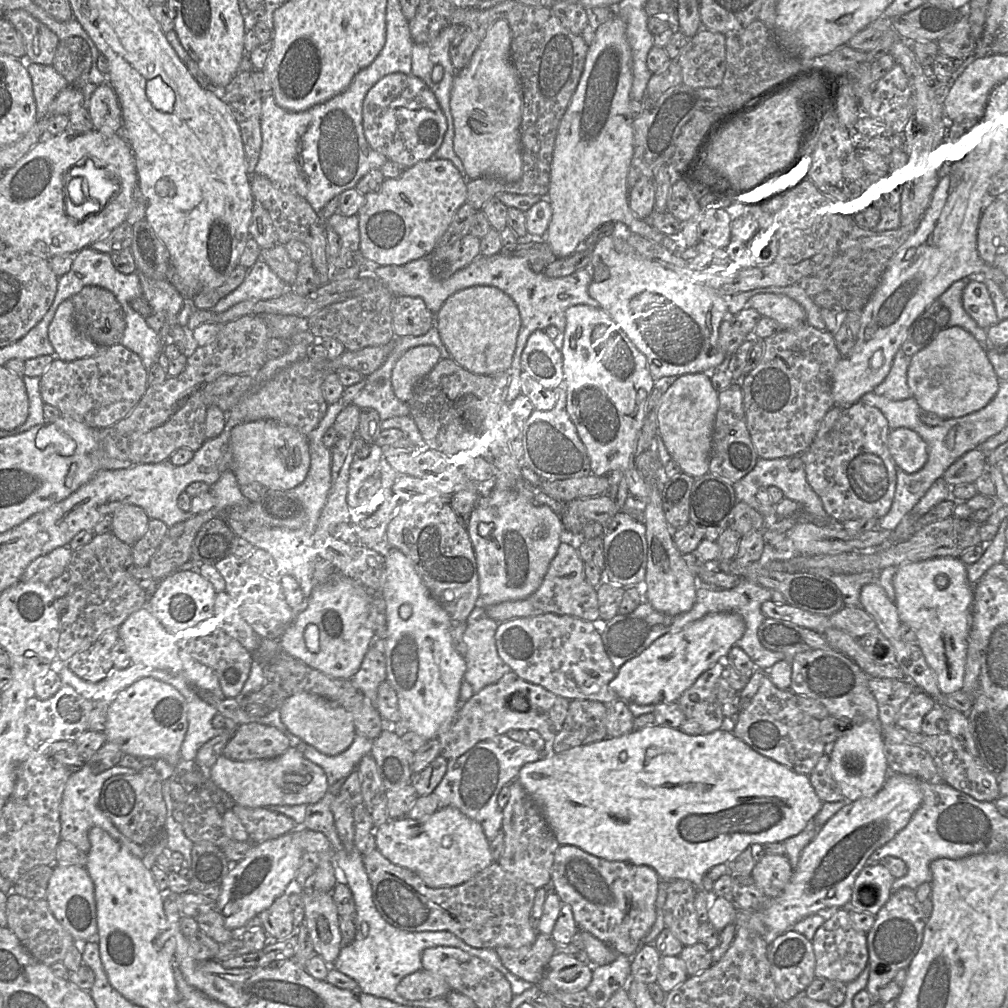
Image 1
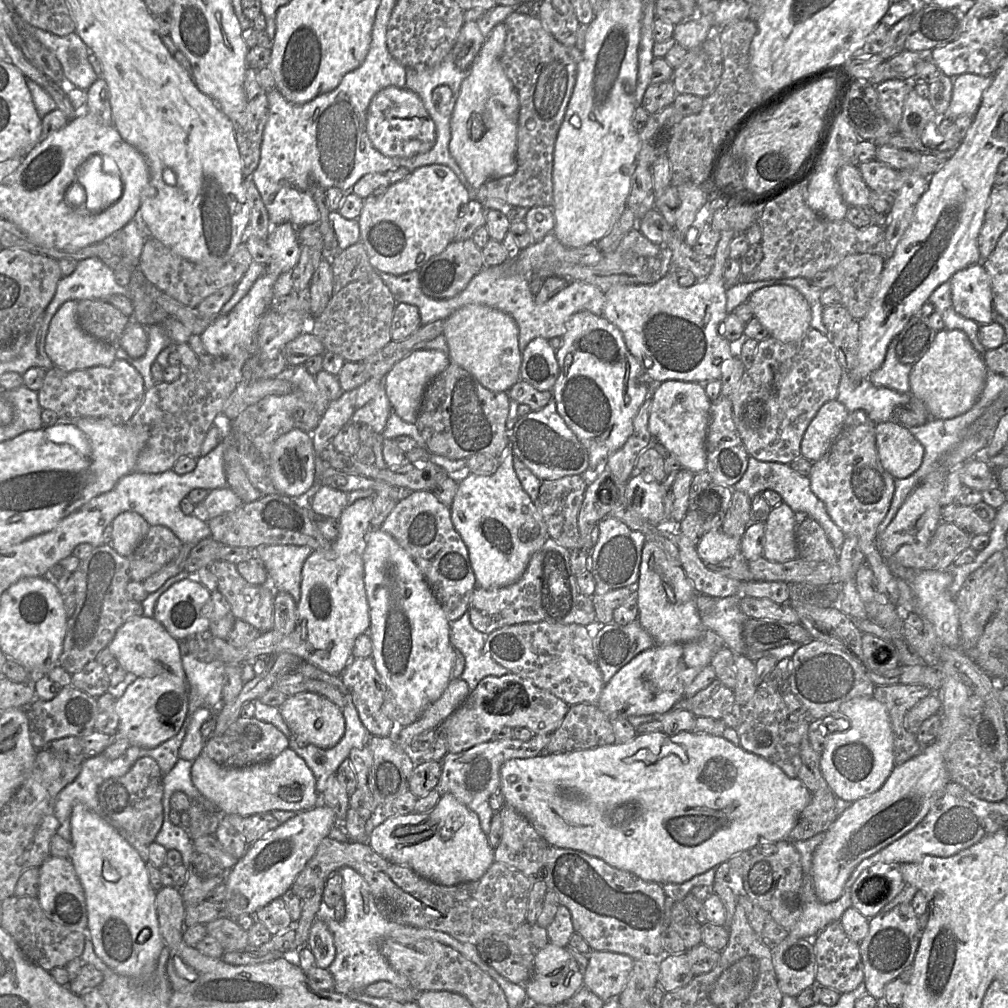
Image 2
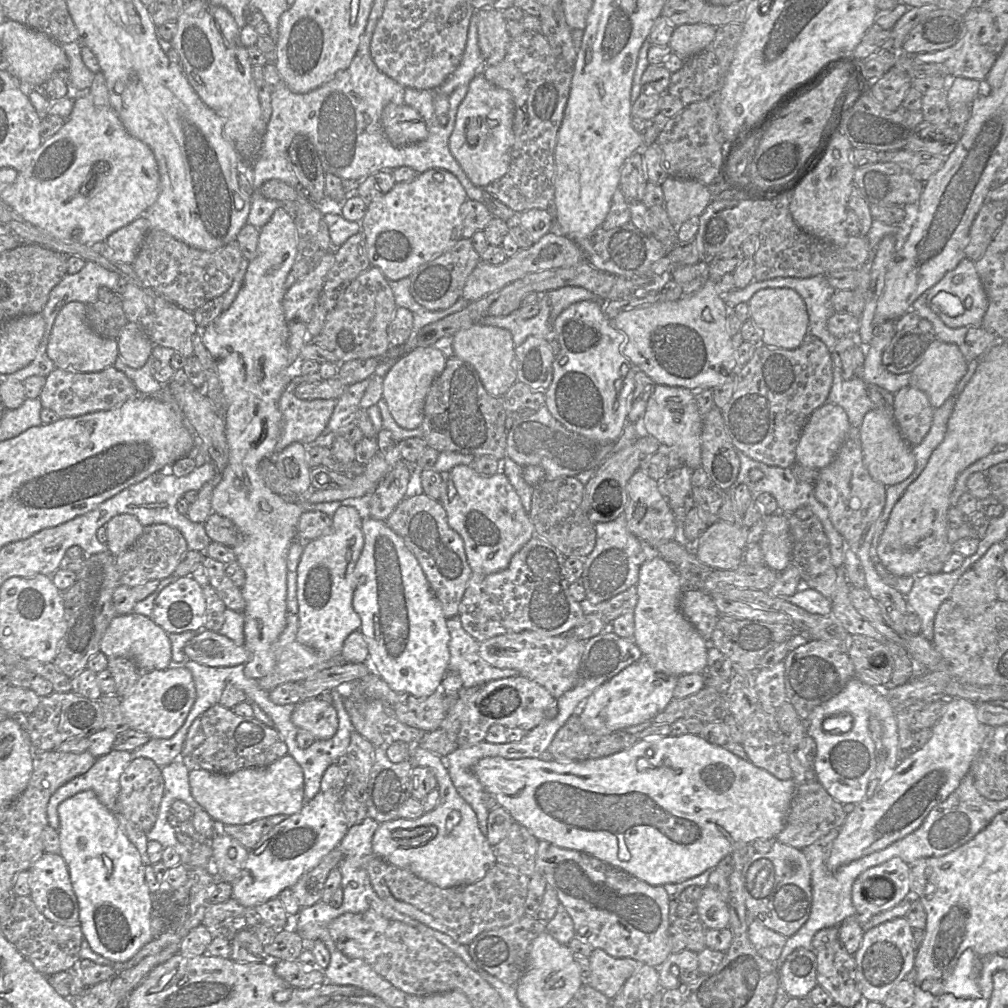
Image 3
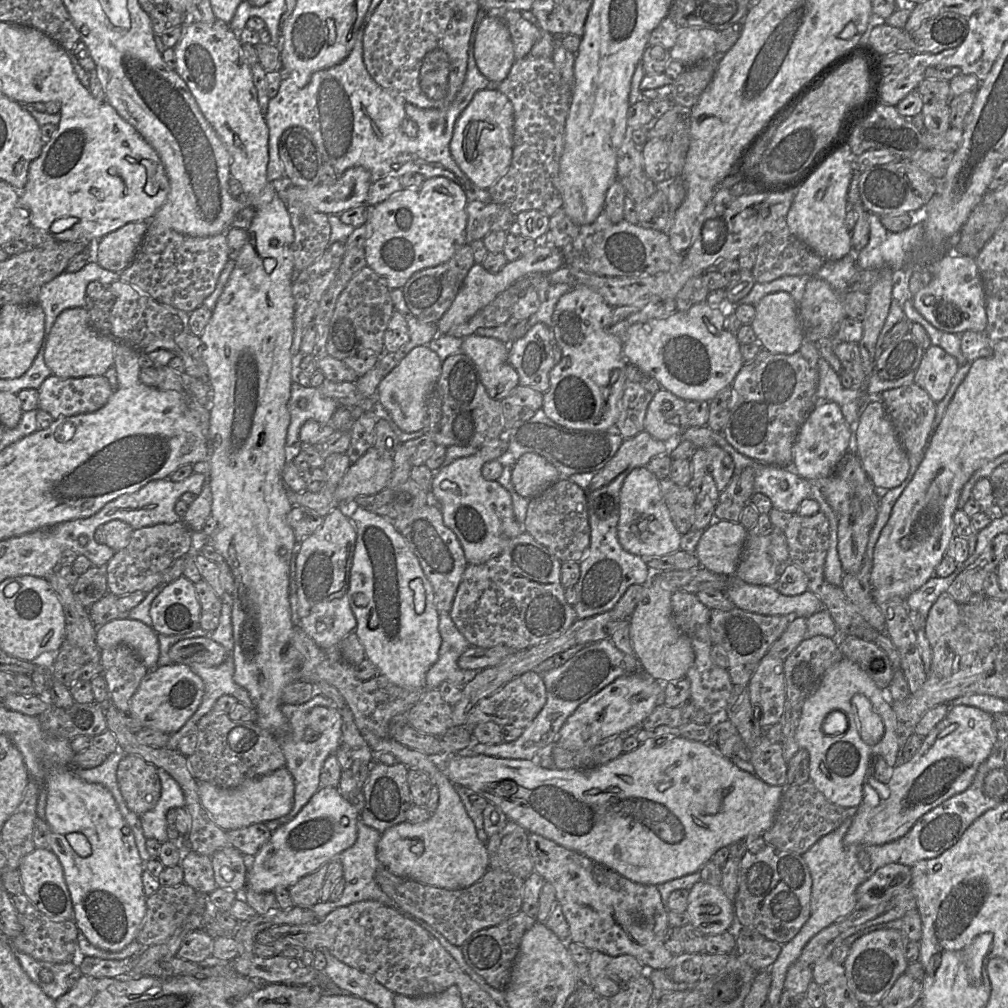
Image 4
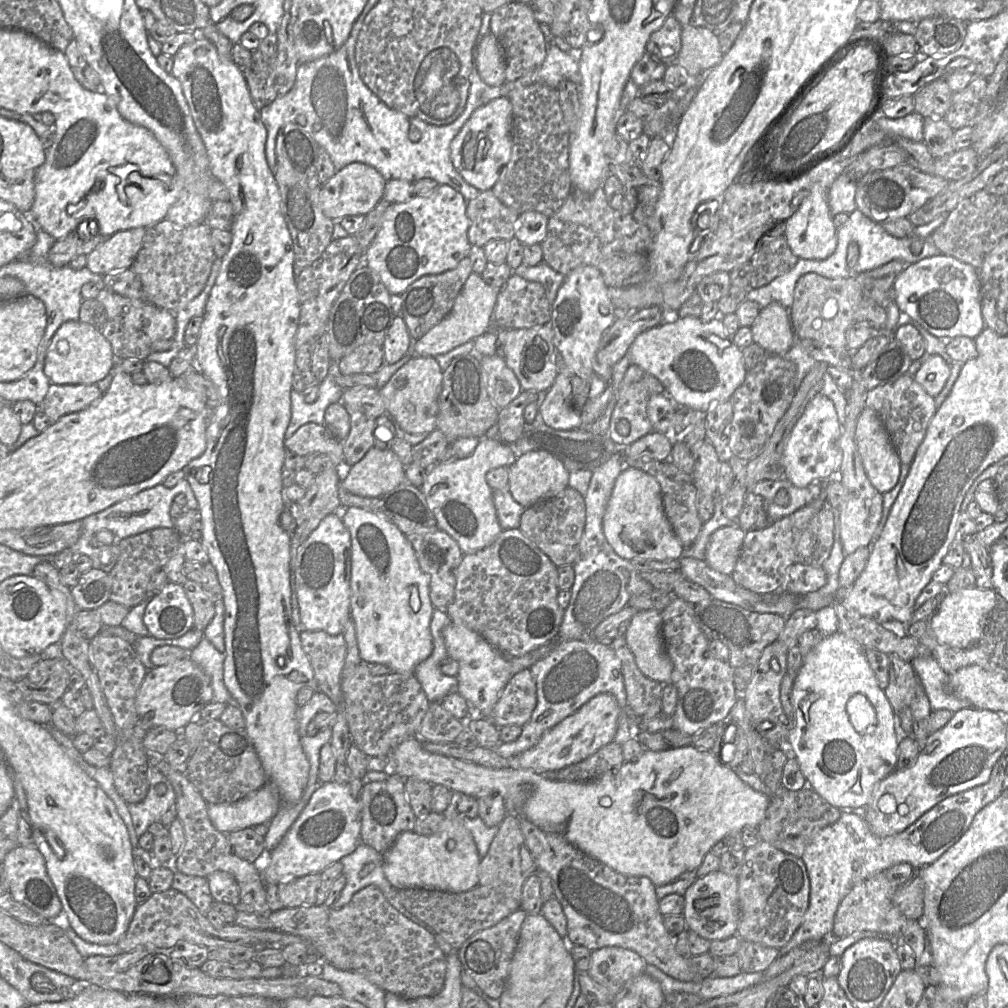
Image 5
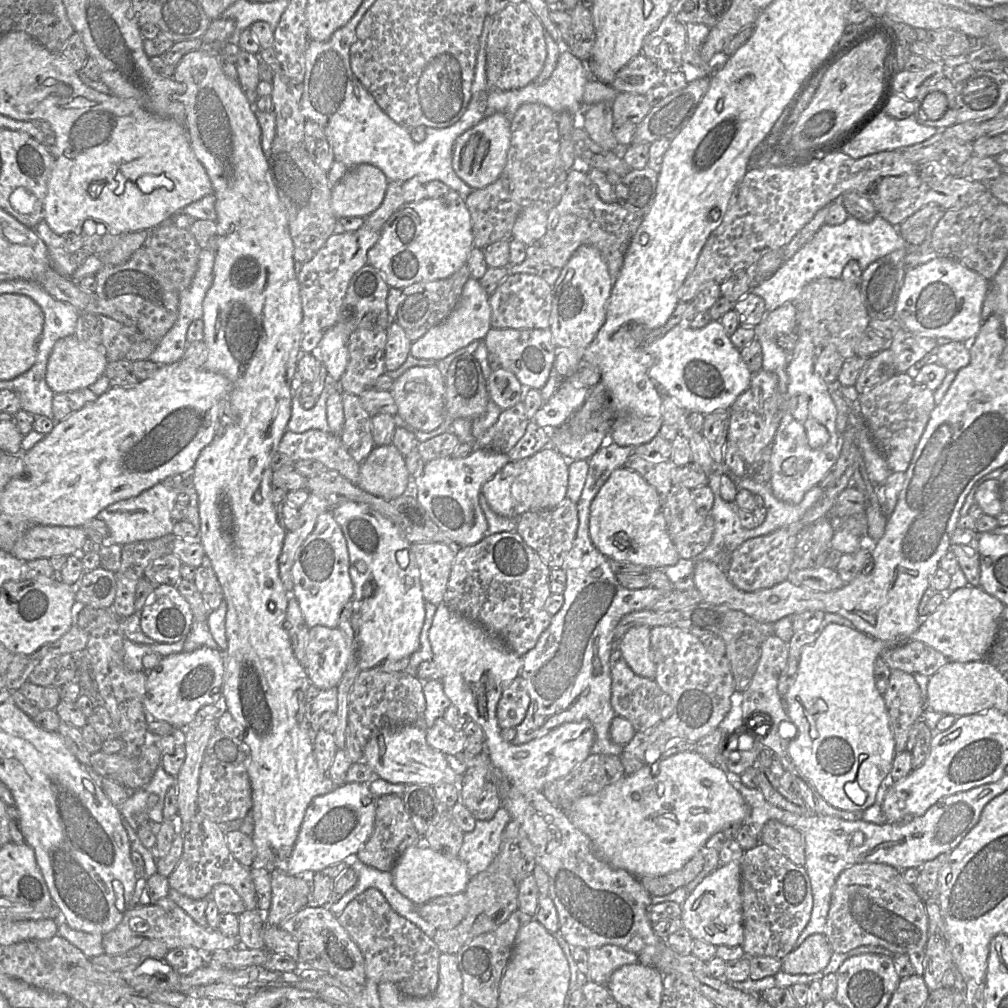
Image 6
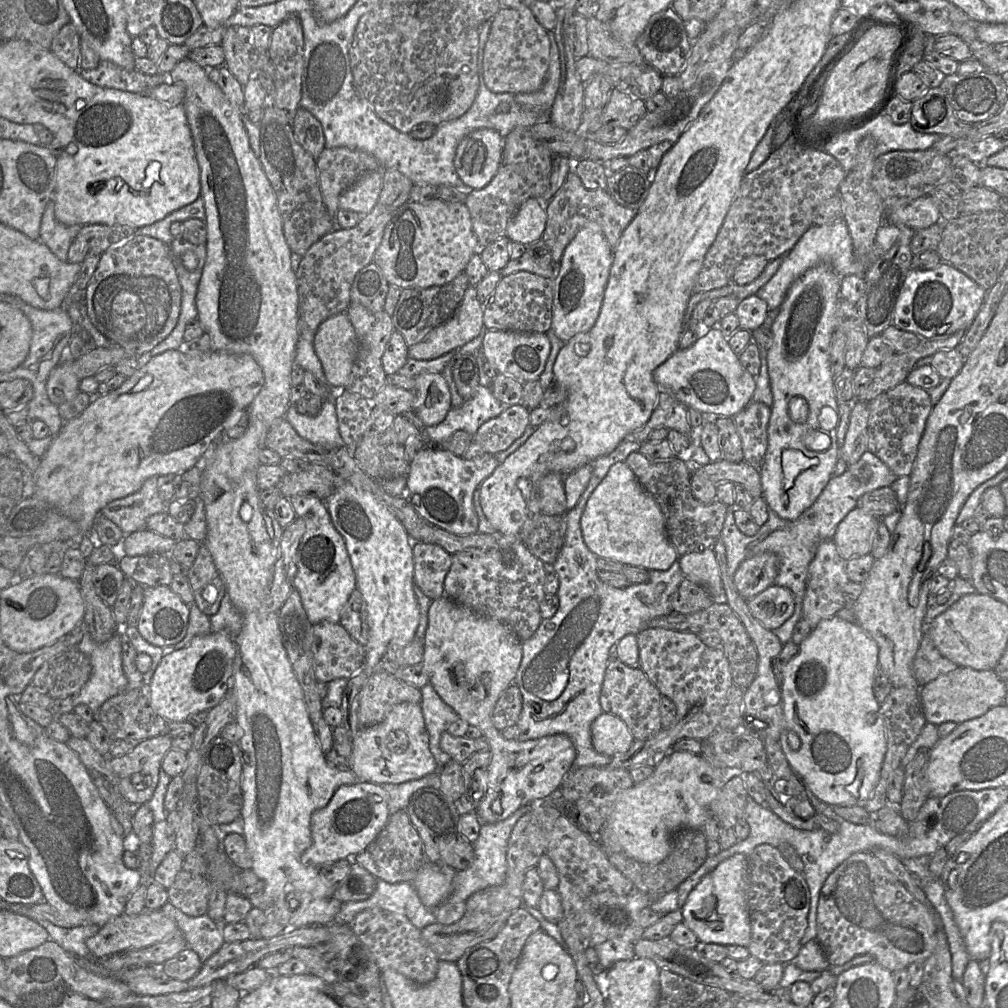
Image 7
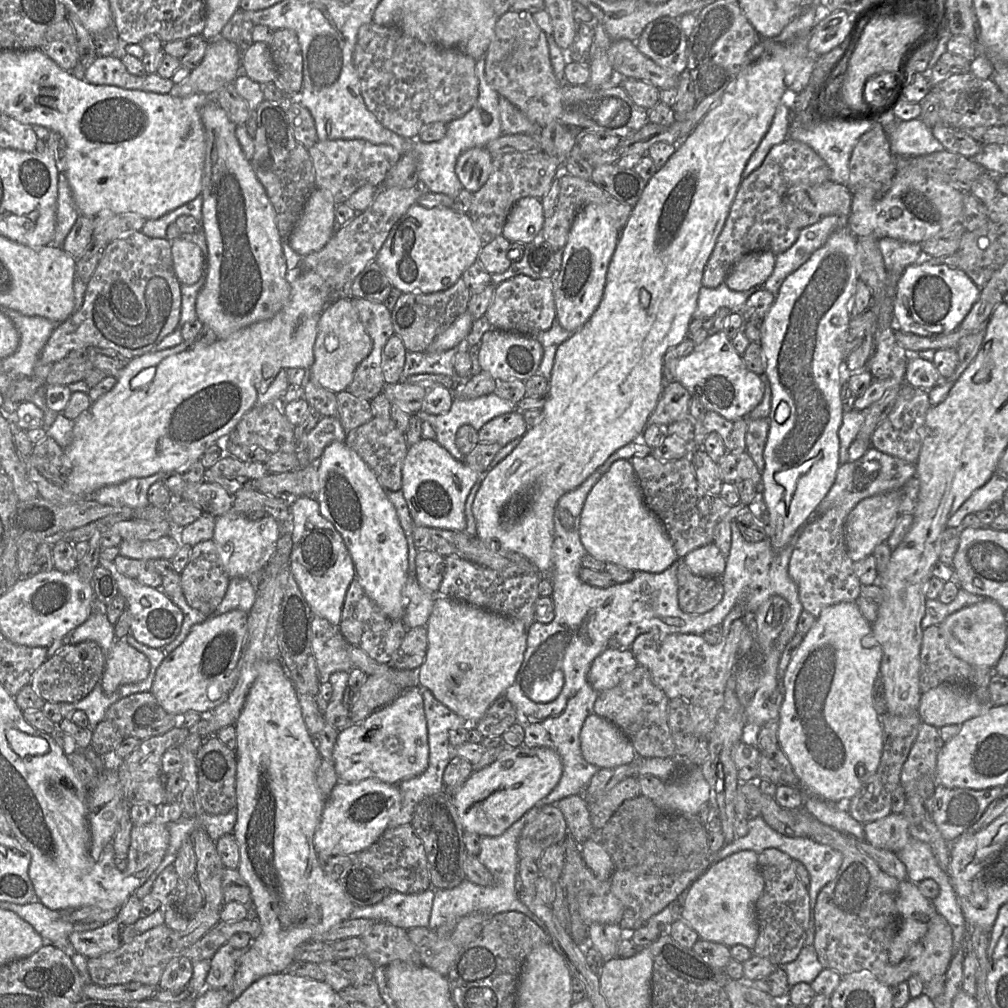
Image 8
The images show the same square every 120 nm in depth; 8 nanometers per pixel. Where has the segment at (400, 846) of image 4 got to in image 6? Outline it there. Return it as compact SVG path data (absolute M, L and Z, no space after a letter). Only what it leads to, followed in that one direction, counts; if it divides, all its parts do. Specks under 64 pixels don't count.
M424 843L408 847L390 872L395 888L416 906L443 895L465 892L470 880L467 866L459 857L448 858Z

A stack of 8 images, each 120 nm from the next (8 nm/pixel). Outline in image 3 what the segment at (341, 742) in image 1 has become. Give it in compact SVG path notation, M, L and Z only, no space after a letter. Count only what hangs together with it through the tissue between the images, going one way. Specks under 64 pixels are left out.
M318 698L296 704L291 720L299 730L309 732L316 740L328 740L338 730L339 720L335 707Z

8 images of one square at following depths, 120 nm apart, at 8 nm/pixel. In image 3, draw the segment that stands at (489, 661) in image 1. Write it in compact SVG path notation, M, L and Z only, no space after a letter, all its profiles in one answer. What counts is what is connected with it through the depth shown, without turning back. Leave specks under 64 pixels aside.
M458 614L448 618L446 623L450 634L448 670L459 673L464 689L521 675L515 669L496 668L484 661L479 656L481 643L463 629Z

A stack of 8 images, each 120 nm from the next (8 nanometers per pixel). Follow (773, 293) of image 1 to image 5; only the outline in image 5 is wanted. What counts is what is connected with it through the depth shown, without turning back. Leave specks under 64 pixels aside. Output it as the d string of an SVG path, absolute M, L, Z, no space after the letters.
M778 302L761 309L751 330L753 341L768 354L785 355L796 342L789 310Z

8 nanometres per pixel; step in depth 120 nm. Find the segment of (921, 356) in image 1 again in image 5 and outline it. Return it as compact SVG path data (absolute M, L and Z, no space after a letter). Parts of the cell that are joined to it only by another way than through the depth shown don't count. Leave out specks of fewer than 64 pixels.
M926 355L914 380L933 398L943 389L951 371L948 364L939 355Z

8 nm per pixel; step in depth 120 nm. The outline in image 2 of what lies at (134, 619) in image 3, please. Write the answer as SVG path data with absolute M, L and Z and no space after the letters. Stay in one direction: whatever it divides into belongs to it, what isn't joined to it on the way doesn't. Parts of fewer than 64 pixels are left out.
M133 616L116 631L107 648L128 674L137 677L174 676L186 681L181 662L180 641L153 617Z

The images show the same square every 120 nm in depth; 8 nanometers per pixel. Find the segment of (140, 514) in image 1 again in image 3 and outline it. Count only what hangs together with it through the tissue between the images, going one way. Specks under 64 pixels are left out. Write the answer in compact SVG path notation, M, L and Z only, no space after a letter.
M130 514L114 516L106 523L105 527L108 552L115 557L130 548L144 528L137 518Z

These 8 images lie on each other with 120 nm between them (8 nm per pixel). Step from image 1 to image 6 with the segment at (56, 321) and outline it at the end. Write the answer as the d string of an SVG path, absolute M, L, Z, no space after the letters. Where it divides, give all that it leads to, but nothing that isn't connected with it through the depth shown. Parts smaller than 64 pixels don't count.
M75 335L61 338L54 344L52 352L49 356L46 369L46 383L55 394L88 388L94 384L99 377L104 375L108 362L109 361L103 346L90 347L80 342Z

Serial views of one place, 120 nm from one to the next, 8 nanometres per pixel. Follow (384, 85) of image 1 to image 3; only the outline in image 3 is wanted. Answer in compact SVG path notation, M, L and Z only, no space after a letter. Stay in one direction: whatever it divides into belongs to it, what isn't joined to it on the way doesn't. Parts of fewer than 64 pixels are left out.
M405 103L386 105L381 123L386 137L396 146L421 142L428 136L428 129L422 116Z

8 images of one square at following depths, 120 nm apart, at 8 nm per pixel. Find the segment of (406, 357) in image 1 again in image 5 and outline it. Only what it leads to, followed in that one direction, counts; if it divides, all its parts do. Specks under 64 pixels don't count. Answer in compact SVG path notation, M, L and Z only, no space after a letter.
M413 356L398 369L389 381L379 389L386 410L411 434L430 433L437 429L438 398L441 391L443 371L435 357Z

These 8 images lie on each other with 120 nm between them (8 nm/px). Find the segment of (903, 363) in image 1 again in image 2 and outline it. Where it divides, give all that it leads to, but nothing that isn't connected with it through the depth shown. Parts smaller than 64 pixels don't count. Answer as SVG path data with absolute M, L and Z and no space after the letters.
M897 336L889 343L883 365L873 371L868 379L875 386L884 386L900 393L909 393L909 374L912 366L899 362L896 356Z

